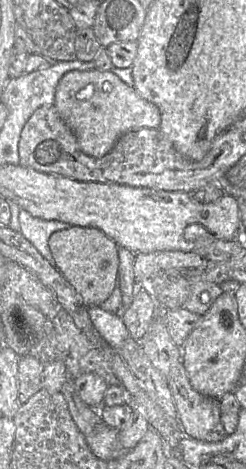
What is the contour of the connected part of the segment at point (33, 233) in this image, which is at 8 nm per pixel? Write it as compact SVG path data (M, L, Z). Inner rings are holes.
M22 209L19 213L19 225L23 237L34 246L43 258L55 267L55 261L48 245L49 238L54 232L72 226L57 220L36 218Z

